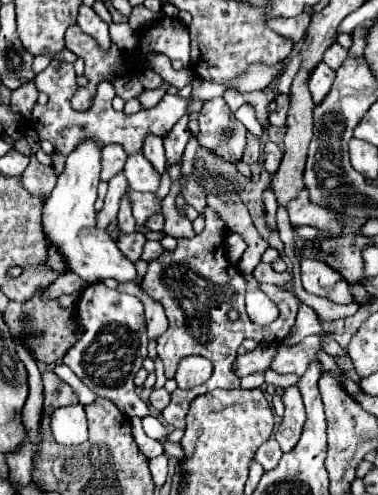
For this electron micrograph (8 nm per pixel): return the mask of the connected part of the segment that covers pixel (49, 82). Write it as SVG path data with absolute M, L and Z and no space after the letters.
M53 60L47 70L37 74L35 86L39 92L45 92L49 96L49 102L45 106L35 106L33 114L29 116L31 126L37 130L41 140L49 140L55 146L55 152L59 154L71 154L83 140L95 140L101 148L107 144L121 144L123 150L131 154L139 154L143 150L143 142L149 134L165 138L169 130L179 122L181 116L187 114L191 98L183 100L179 96L165 94L163 100L151 108L151 110L141 110L133 116L125 116L123 112L115 112L111 106L111 100L115 98L115 88L107 82L103 82L97 90L97 98L93 100L93 108L87 112L77 112L71 108L71 96L77 92L77 76L73 70L73 64Z

